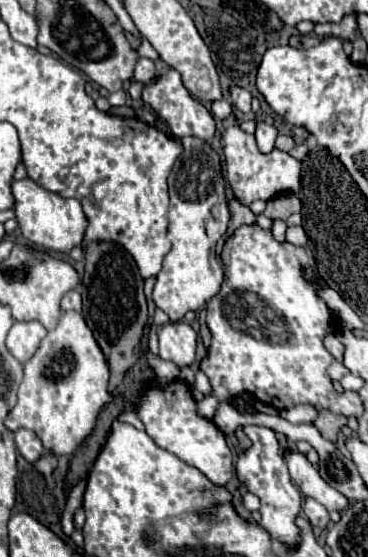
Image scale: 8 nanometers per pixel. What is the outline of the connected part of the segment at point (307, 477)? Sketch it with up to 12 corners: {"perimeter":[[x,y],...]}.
{"perimeter":[[283,452],[293,484],[327,510],[341,512],[347,498],[321,480],[305,454]]}

